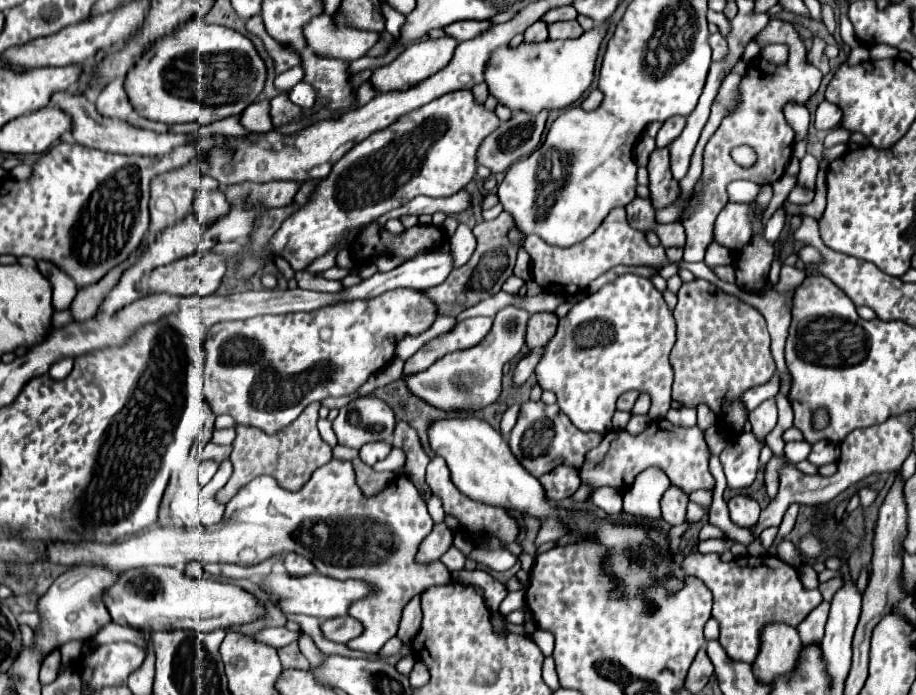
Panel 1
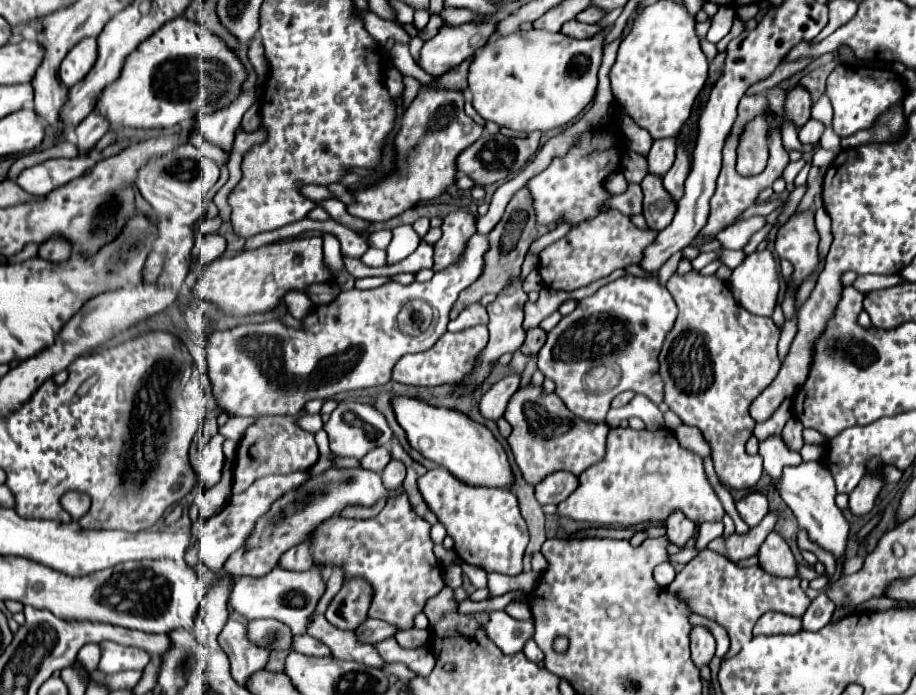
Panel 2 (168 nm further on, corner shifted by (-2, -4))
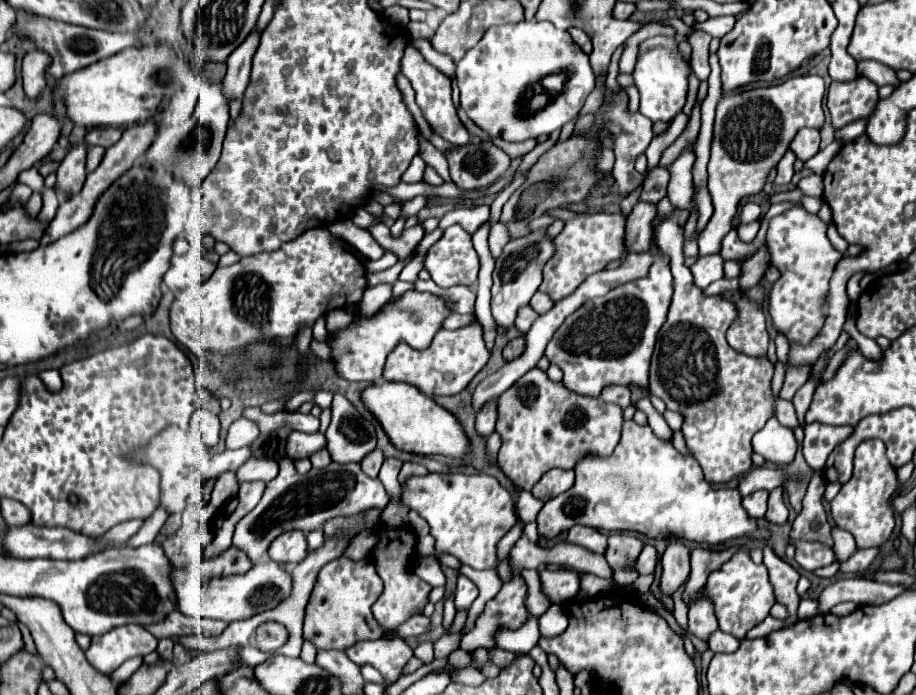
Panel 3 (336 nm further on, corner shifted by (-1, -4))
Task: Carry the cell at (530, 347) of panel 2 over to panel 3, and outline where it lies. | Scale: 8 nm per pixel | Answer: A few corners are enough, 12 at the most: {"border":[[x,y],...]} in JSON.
{"border":[[524,336],[504,346],[504,360],[514,360],[524,352]]}

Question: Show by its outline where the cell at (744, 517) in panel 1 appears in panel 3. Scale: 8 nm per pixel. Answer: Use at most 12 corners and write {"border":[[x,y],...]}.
{"border":[[756,490],[742,498],[752,518],[764,518],[768,492]]}

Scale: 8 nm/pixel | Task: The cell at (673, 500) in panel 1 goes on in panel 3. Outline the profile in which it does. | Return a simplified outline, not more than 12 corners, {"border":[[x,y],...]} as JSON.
{"border":[[672,540],[662,556],[660,592],[668,598],[690,574],[690,552]]}

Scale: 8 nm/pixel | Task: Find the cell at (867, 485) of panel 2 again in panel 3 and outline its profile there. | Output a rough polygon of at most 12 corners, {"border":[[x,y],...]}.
{"border":[[876,438],[856,448],[852,480],[830,502],[858,550],[894,530],[900,480]]}

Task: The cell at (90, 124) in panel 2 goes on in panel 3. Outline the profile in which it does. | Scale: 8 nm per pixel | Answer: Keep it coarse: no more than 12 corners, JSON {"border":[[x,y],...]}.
{"border":[[86,146],[72,148],[56,188],[76,196],[86,180]]}

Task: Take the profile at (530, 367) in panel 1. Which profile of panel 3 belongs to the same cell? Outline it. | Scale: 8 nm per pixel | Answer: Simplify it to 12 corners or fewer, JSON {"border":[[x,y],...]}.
{"border":[[496,400],[484,404],[476,416],[476,432],[488,438],[496,424]]}

